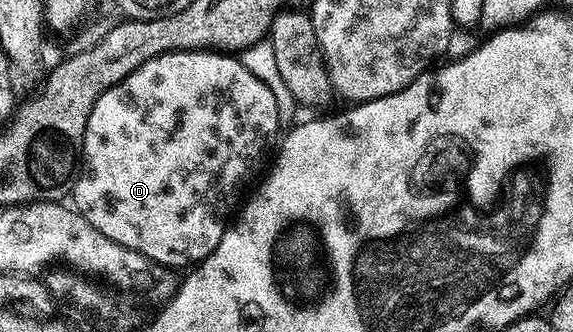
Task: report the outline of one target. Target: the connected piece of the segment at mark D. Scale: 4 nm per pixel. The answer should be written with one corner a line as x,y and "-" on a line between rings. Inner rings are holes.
218,50
165,52
157,58
149,58
140,68
133,70
133,74
129,74
120,84
114,84
109,90
105,90
105,94
101,94
101,98
97,98
93,114
89,114
89,126
82,138
83,159
73,189
73,201
75,200
76,204
74,207
79,215
84,216
94,228
101,230
101,234
105,234
105,238
109,238
118,247
140,252
156,265
163,264
159,266
194,265
204,260
215,249
217,242
221,242
224,232
229,227
229,217
236,211
240,201
252,191
256,181
268,171
269,161
280,135
279,127
279,107
269,86
265,86
265,82
261,82
249,70
245,70
242,59

